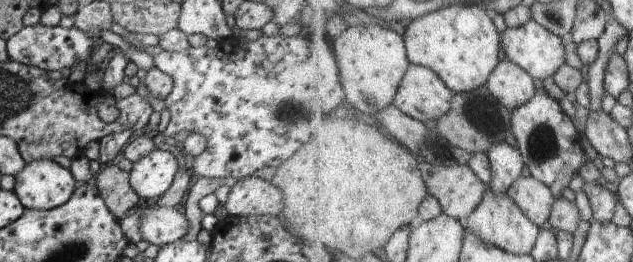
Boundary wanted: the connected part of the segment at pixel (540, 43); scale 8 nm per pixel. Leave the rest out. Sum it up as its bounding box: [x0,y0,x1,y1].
[504,19,567,80]

